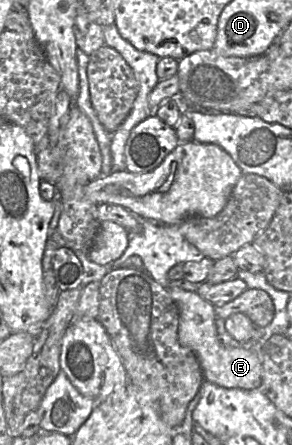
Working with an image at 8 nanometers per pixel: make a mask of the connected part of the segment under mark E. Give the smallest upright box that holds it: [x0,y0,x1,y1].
[169,287,263,390]

